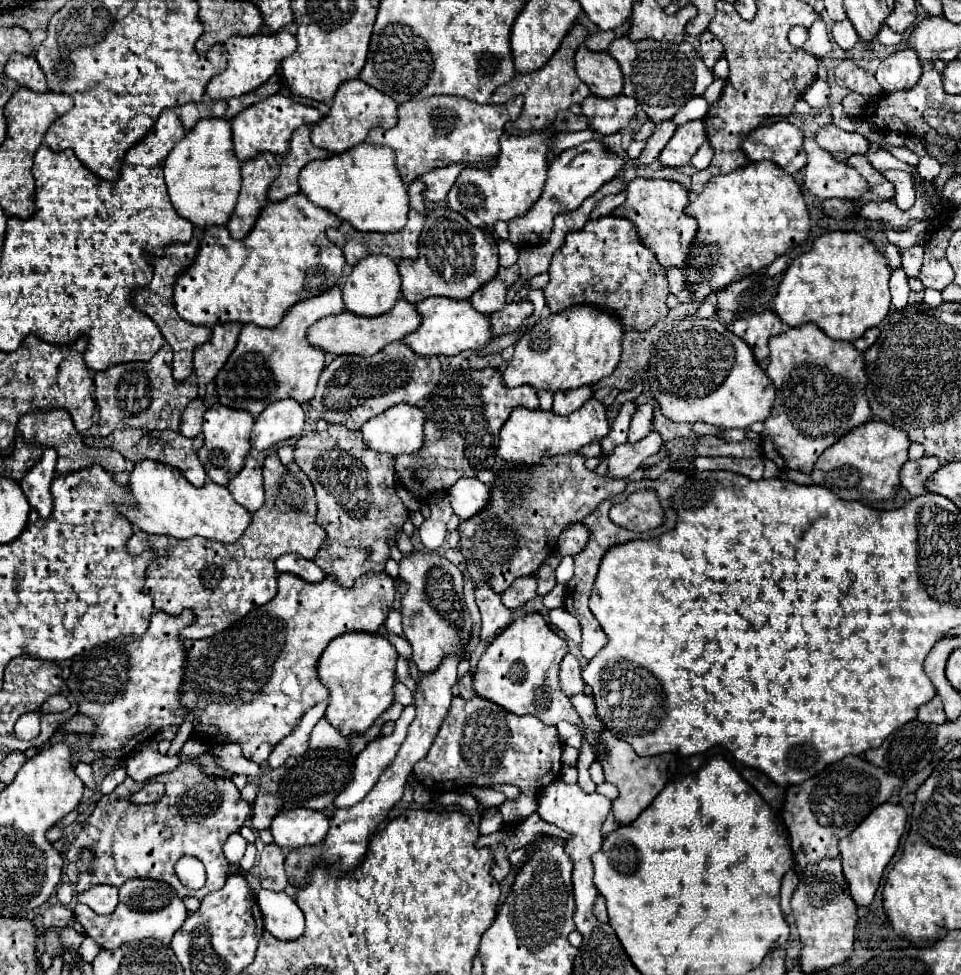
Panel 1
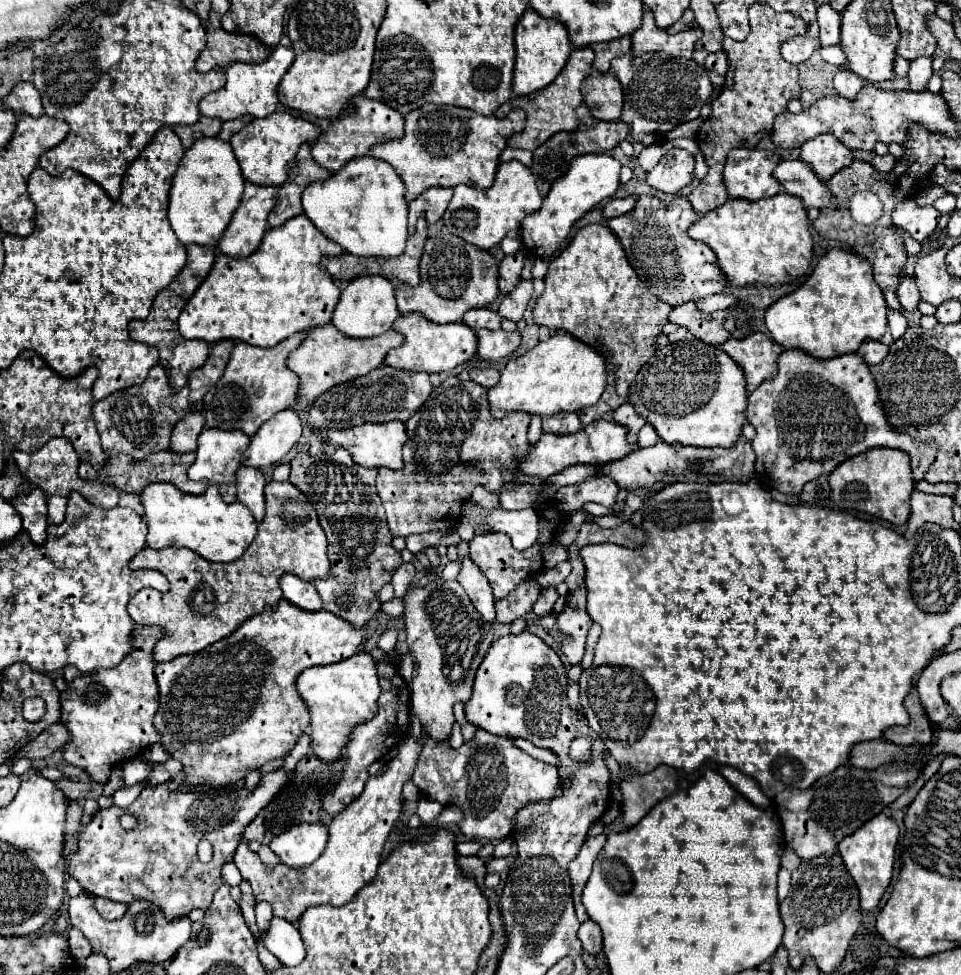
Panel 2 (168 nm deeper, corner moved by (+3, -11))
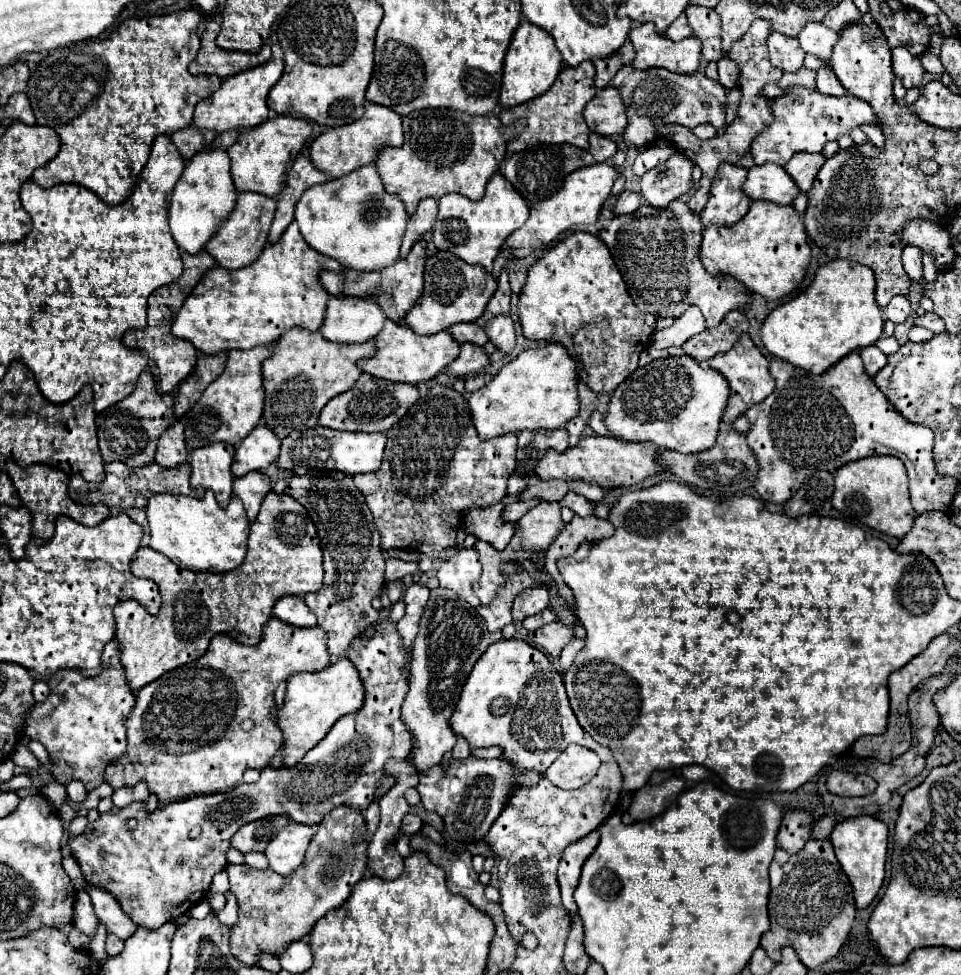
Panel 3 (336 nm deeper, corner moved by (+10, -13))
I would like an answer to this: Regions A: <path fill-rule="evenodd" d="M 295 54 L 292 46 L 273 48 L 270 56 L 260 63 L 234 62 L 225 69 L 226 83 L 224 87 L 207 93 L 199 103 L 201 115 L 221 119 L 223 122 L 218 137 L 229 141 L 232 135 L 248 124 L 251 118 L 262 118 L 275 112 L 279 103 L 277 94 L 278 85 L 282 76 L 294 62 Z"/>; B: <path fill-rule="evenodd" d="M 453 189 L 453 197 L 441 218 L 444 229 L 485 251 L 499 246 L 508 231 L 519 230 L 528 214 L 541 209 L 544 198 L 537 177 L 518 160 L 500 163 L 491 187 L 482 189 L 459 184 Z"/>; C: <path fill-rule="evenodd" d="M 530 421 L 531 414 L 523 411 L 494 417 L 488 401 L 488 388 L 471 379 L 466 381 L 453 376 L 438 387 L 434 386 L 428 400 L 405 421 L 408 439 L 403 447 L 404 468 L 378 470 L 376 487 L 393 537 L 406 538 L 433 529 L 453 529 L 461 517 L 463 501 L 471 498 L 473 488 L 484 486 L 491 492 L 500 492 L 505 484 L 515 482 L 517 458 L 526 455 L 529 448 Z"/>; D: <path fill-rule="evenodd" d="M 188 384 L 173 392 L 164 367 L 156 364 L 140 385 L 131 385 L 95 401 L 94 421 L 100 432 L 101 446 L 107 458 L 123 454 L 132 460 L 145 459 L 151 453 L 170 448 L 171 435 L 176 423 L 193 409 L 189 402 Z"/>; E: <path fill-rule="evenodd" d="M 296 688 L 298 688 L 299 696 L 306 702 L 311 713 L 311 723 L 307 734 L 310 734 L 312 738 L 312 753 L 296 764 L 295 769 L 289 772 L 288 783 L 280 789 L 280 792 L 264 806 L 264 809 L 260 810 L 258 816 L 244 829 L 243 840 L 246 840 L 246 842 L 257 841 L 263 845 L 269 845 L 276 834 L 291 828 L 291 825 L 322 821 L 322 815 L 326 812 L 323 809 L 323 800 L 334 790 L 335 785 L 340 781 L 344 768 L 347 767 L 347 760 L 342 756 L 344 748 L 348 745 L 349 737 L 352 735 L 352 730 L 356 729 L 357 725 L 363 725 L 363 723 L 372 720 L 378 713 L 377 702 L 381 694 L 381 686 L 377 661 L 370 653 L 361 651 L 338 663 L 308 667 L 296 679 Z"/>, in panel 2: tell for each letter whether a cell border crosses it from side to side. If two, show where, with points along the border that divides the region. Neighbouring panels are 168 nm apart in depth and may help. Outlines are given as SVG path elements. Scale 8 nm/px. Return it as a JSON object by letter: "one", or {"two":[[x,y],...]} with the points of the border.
{"A":{"two":[[251,117],[243,115],[222,121]]},"B":"one","C":"one","D":"one","E":{"two":[[312,753],[323,760],[341,757]]}}

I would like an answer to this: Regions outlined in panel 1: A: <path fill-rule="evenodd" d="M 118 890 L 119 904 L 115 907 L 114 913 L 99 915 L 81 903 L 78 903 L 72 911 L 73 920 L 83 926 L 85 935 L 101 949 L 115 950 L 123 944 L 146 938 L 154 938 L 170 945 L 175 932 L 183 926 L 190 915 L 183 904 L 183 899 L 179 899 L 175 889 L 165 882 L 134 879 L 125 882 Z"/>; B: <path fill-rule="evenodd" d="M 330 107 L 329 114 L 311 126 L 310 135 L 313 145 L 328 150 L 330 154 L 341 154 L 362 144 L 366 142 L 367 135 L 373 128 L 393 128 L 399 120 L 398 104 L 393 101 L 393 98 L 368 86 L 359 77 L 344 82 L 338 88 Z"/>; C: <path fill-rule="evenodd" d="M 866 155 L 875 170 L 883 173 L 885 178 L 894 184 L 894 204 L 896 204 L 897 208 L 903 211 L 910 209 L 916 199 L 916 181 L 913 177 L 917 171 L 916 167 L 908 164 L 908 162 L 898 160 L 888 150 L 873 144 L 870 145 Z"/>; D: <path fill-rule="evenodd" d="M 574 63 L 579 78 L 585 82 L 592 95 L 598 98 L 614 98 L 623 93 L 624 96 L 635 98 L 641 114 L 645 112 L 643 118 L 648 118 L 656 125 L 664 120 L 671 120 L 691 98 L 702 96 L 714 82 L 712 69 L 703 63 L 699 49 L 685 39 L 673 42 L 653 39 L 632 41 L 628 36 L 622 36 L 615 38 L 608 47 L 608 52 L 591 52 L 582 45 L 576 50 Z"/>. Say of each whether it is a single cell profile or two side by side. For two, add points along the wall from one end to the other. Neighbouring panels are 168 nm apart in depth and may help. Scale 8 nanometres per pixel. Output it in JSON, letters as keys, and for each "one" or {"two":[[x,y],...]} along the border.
{"A":"one","B":"one","C":{"two":[[881,172],[889,168],[896,168],[904,170],[912,176]]},"D":{"two":[[607,53],[620,67],[623,78],[622,92]]}}

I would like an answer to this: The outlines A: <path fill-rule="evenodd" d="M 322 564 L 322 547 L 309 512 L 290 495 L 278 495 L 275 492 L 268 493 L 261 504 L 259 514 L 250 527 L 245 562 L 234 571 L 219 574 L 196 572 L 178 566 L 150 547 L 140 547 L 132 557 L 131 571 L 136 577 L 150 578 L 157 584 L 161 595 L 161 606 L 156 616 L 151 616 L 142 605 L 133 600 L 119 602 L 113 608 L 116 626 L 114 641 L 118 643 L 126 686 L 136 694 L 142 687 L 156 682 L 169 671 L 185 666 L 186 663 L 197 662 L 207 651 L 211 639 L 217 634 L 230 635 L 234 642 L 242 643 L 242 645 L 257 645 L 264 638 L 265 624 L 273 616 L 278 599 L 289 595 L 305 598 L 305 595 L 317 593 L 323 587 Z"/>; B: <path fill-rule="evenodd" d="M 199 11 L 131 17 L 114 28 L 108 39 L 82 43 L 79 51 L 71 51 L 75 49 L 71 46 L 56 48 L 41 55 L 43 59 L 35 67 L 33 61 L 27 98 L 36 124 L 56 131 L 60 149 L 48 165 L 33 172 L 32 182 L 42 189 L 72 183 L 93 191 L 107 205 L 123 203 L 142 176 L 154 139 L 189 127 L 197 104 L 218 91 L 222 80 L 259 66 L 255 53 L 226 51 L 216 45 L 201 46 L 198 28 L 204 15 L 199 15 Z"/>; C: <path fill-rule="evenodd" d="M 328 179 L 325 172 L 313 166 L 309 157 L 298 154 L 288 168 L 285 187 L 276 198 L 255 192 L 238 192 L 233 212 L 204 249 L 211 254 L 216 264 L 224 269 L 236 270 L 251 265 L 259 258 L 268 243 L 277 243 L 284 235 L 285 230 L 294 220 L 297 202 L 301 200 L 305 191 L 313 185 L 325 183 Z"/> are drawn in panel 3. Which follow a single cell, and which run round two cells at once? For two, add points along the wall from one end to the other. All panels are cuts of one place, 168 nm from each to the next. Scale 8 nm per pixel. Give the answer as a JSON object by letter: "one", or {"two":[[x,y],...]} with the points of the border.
{"A":"one","B":{"two":[[202,46],[198,49],[187,69],[196,75],[215,74],[222,79]]},"C":{"two":[[276,198],[275,212],[267,235],[268,242]]}}

